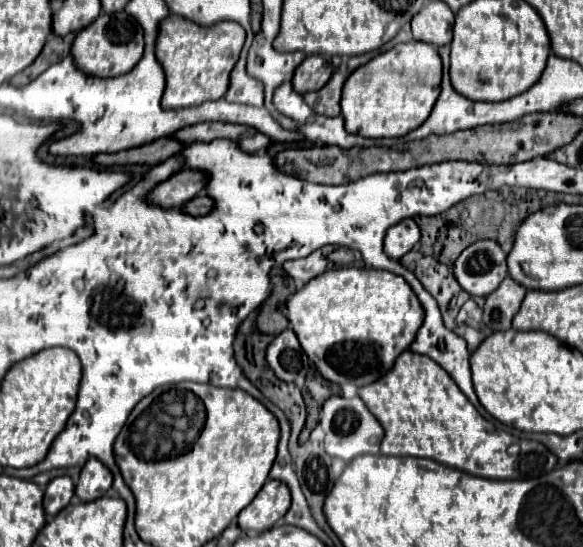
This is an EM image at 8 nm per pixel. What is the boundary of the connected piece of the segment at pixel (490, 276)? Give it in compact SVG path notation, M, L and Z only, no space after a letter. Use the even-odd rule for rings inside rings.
M492 239L472 243L454 263L454 277L470 295L490 295L506 275L506 253Z

